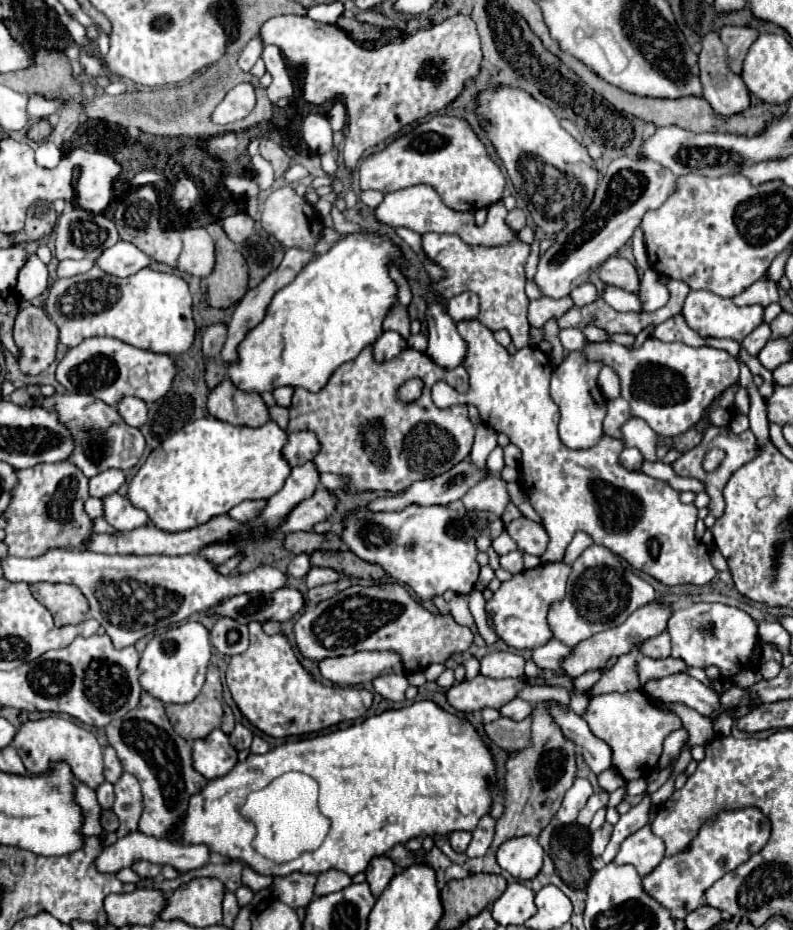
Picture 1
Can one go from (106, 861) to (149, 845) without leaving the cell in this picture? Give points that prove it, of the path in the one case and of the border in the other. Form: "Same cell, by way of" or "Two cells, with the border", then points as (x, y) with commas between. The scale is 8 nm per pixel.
Same cell, by way of (117, 857)

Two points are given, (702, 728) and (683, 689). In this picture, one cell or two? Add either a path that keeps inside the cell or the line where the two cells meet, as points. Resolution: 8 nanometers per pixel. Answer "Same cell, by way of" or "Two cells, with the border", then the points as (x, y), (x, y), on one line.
Two cells, with the border (658, 702), (661, 699), (666, 703), (686, 704), (697, 710), (704, 717), (710, 718), (712, 722)

